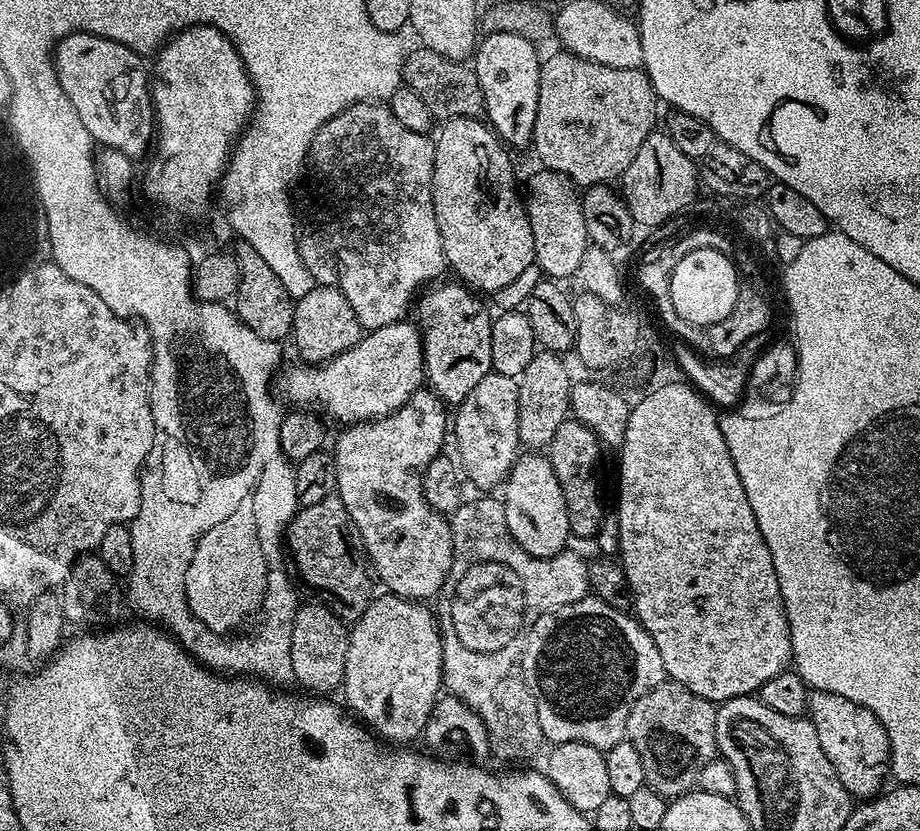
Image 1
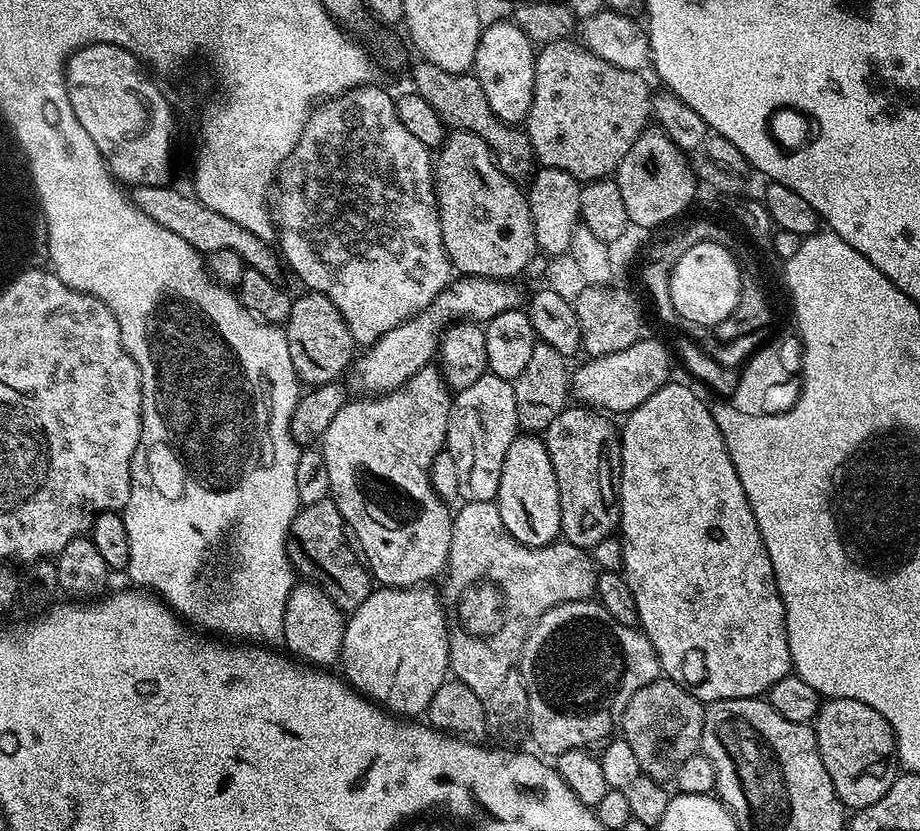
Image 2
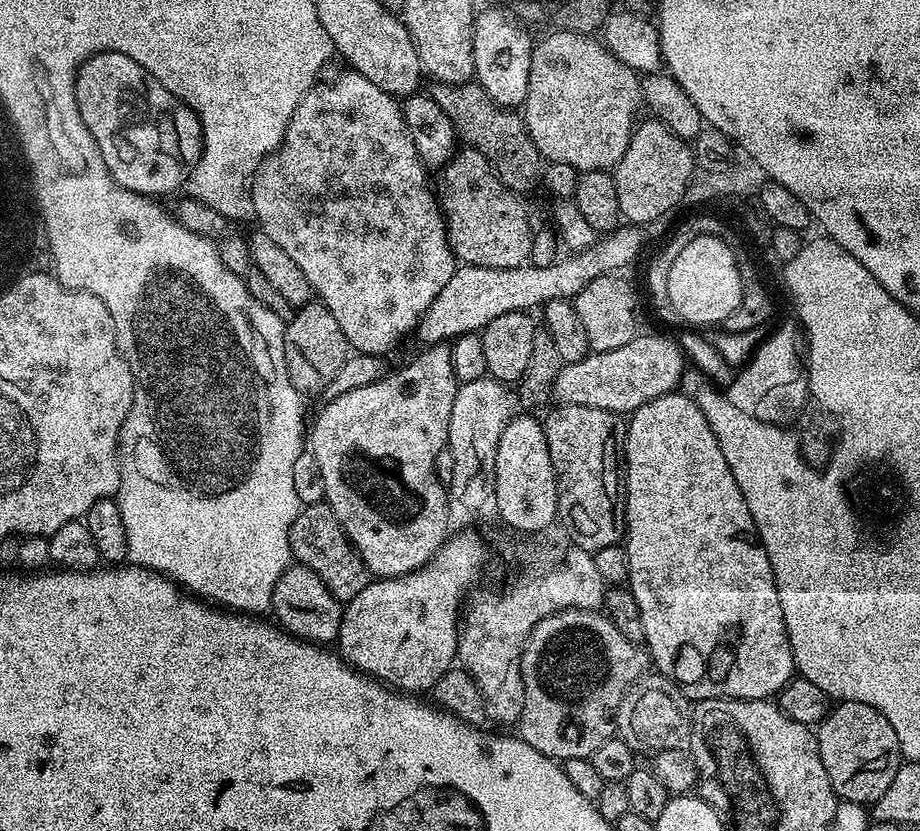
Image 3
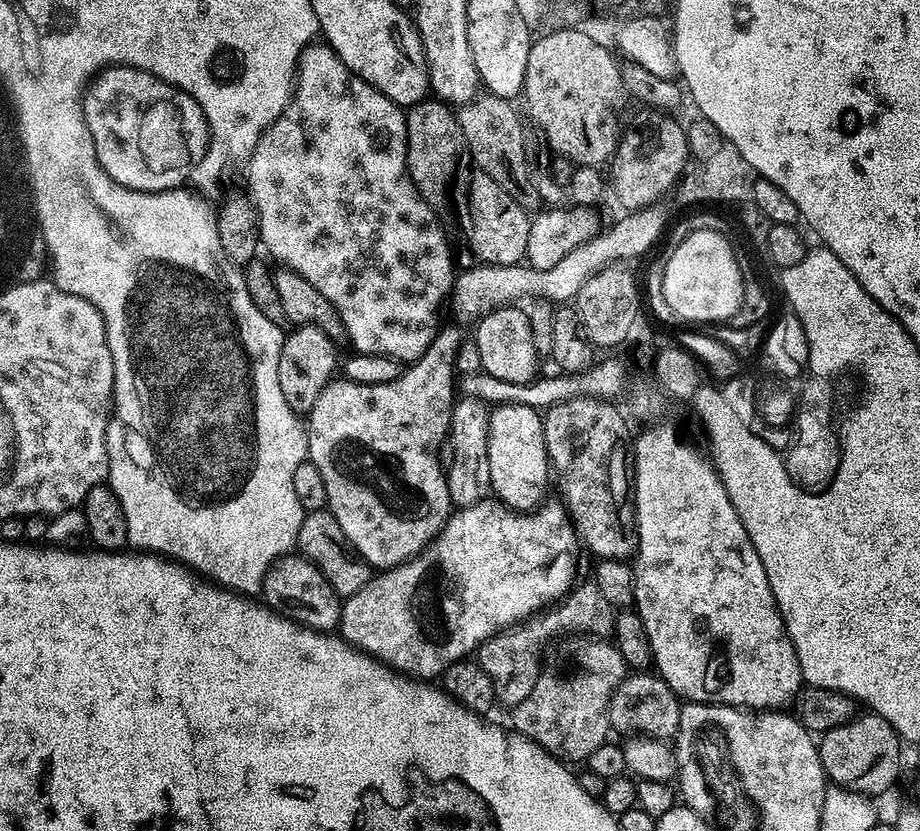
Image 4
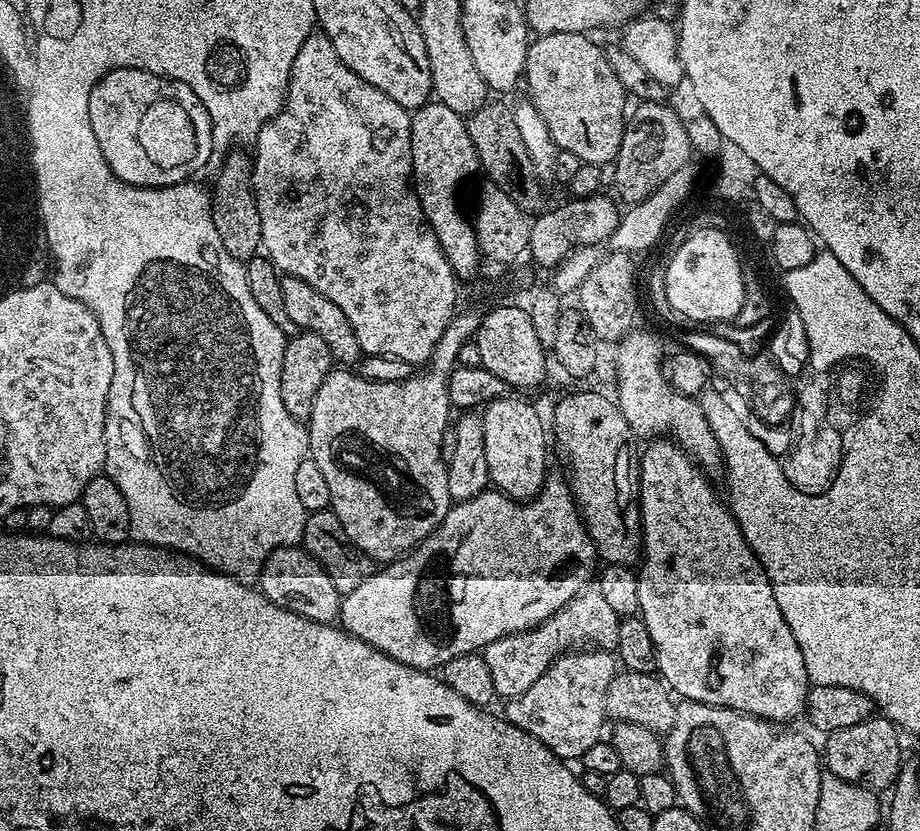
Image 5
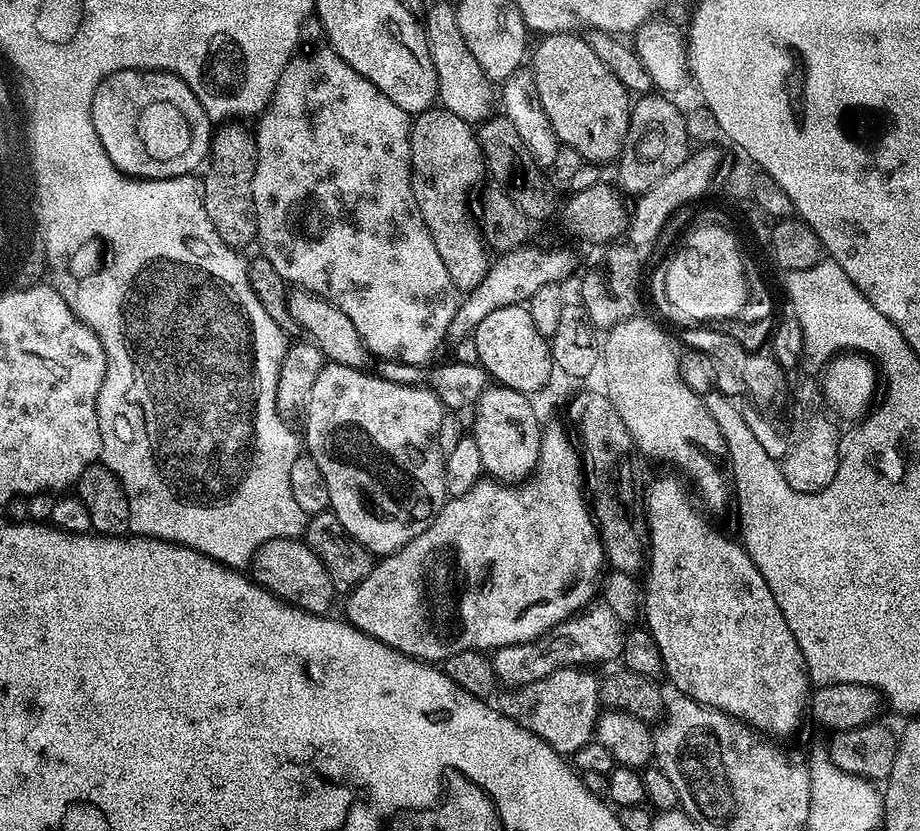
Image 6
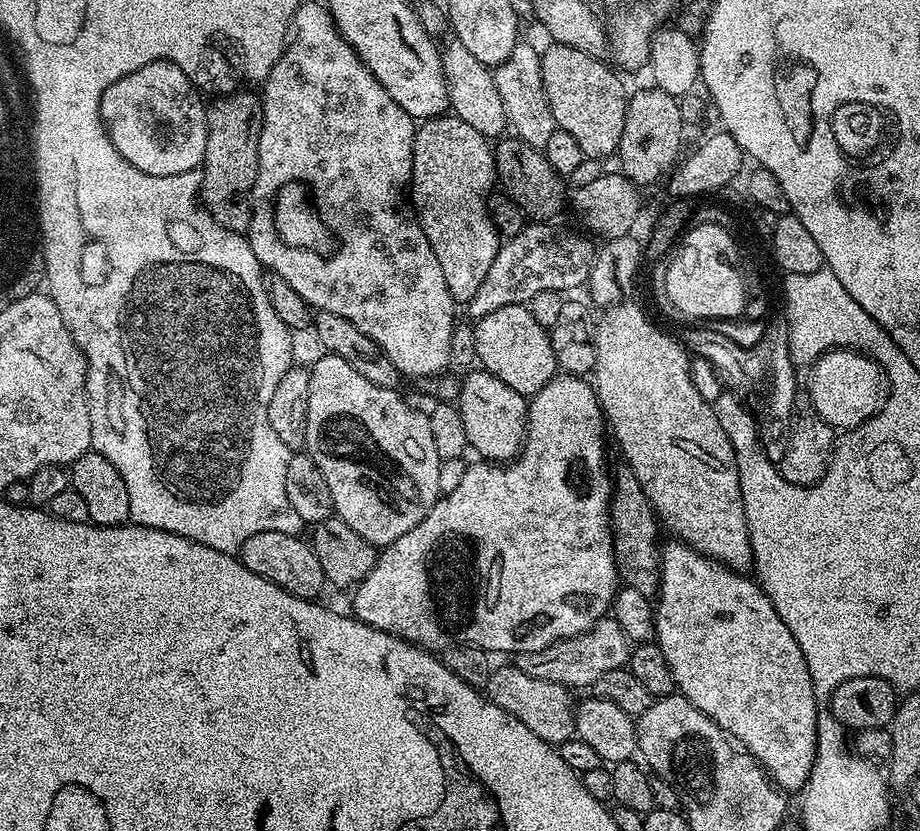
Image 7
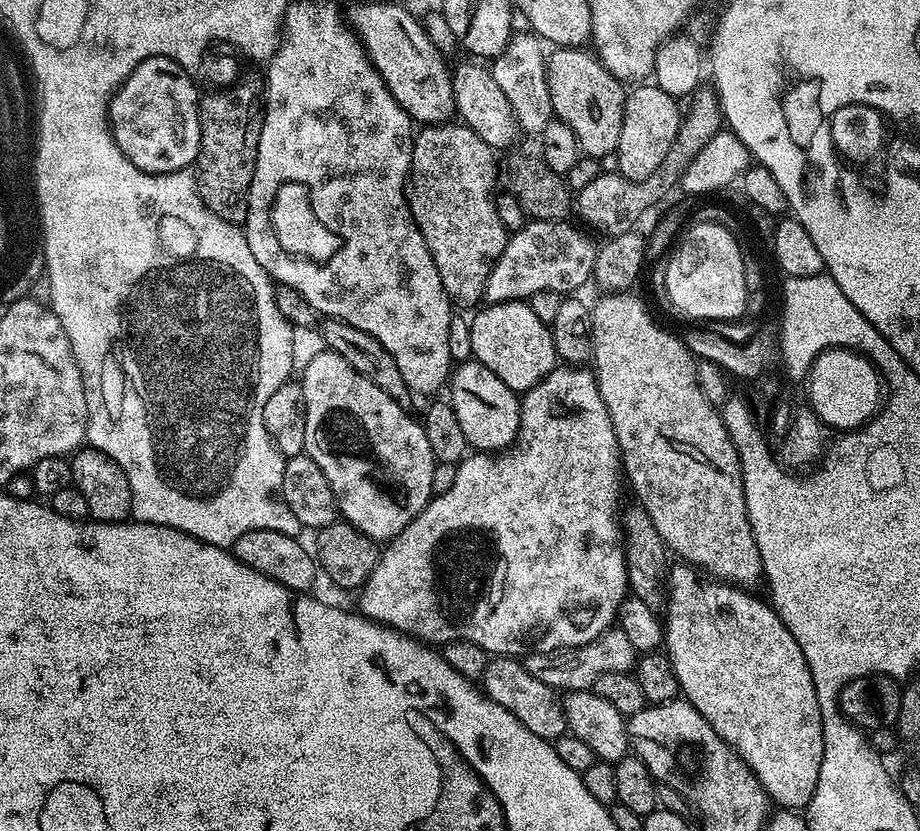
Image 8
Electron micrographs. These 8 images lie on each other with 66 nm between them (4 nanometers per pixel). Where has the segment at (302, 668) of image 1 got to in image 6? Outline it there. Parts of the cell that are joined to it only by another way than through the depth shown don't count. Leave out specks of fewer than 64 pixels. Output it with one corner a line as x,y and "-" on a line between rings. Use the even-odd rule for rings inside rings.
274,538
258,546
252,556
250,575
278,599
307,612
327,613
332,599
338,596
336,587
330,582
330,574
326,574
326,566
318,562
318,554
314,554
314,550
310,550
300,538

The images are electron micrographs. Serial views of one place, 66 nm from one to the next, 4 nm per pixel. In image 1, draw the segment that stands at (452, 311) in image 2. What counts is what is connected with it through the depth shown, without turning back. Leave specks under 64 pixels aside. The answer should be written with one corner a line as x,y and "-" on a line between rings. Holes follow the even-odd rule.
407,319
371,329
367,334
361,335
359,342
350,346
350,350
338,354
333,360
324,361
323,364
295,363
279,373
279,395
284,395
292,406
317,404
321,408
319,411
329,421
337,420
340,426
388,416
407,404
416,389
425,383
422,337
419,327

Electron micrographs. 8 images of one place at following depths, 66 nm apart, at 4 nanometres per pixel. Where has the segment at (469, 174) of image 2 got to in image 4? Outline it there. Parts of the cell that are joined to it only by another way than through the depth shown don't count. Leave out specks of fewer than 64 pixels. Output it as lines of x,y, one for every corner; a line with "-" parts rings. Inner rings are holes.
476,170
468,180
468,193
460,208
460,232
468,248
482,264
519,264
527,254
526,240
531,224
529,209
523,208
490,174

